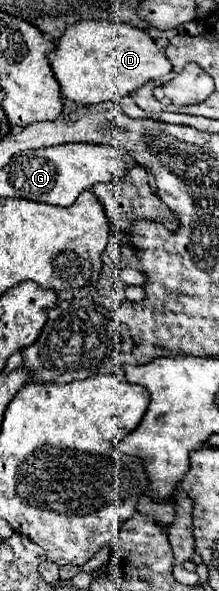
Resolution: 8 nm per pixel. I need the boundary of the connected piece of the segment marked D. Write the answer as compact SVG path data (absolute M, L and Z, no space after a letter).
M80 21L58 39L56 49L50 51L48 61L68 101L94 105L104 101L118 101L150 79L158 79L172 71L168 57L156 47L154 39L132 25L112 21Z

